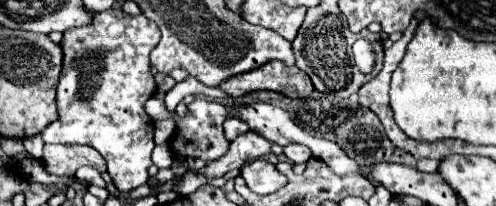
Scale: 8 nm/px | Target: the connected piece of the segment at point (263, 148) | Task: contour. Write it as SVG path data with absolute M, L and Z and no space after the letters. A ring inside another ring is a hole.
M248 131L240 135L236 141L232 141L228 155L222 155L220 159L216 159L216 163L206 163L198 173L204 175L208 181L212 181L232 169L240 169L246 161L254 161L268 155L270 149L272 149L272 143L268 143L268 139L264 139L262 135L256 135L254 131Z

